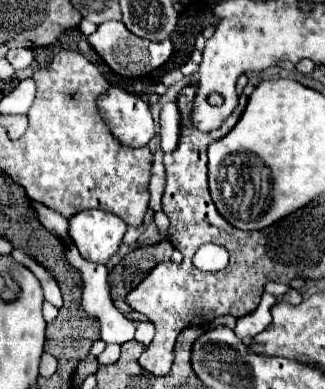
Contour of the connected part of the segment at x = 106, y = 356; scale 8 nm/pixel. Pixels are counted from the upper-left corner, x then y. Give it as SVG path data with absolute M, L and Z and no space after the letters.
M106 345L106 349L98 355L98 363L110 365L110 363L116 363L118 357L120 357L120 345Z

